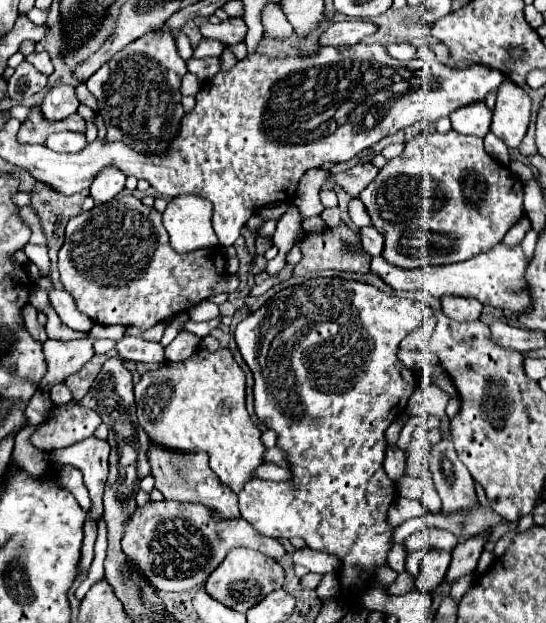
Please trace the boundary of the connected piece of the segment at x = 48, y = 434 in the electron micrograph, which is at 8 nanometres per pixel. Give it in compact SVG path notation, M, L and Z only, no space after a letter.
M68 403L52 411L46 425L34 433L32 443L44 451L60 449L90 437L100 423L102 419L96 415L96 411Z

